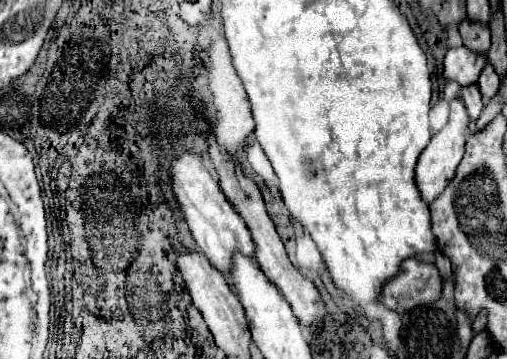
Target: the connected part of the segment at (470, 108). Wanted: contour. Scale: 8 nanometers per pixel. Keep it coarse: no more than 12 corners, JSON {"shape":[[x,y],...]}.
{"shape":[[477,84],[461,88],[459,98],[469,120],[481,114],[483,96]]}

